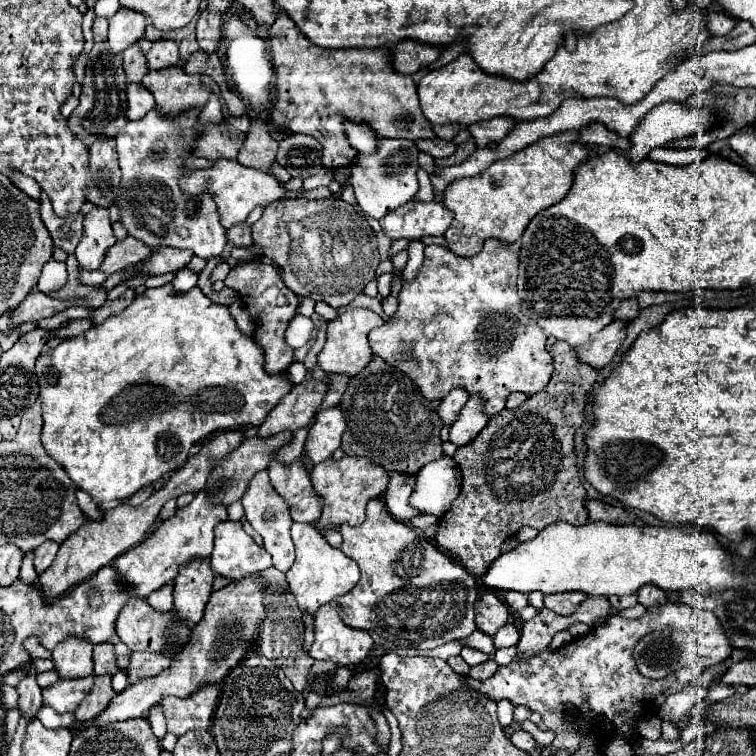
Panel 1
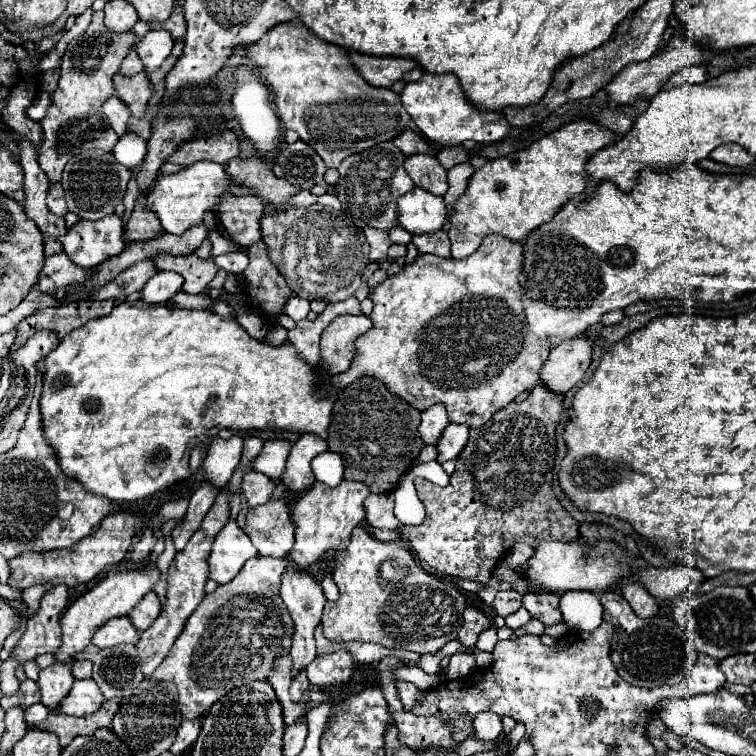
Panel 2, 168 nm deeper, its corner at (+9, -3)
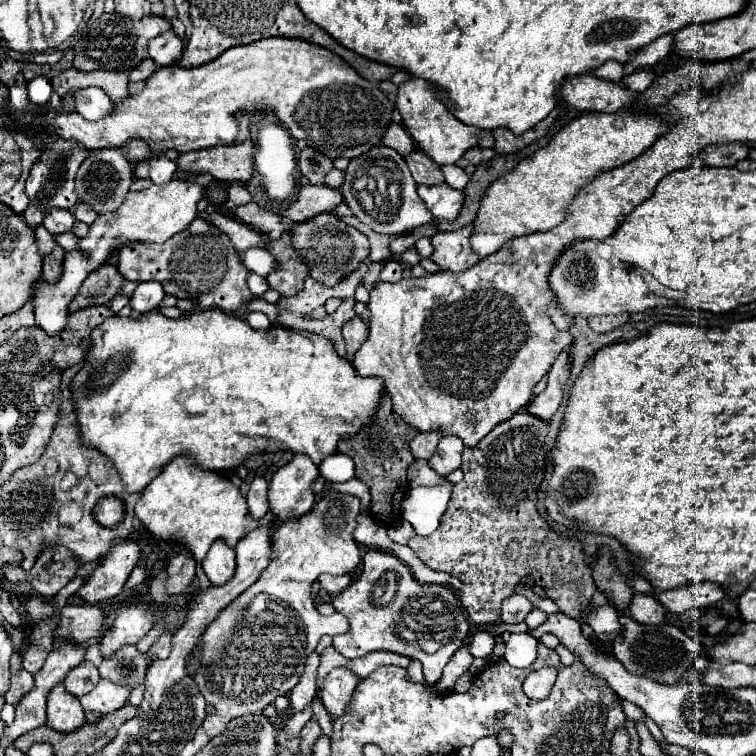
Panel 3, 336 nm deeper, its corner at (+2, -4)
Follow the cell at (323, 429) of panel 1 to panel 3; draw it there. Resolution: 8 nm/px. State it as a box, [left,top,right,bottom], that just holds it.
[269,455,319,519]

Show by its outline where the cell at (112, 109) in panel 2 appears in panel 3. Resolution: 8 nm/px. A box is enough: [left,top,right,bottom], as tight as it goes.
[75,87,113,121]

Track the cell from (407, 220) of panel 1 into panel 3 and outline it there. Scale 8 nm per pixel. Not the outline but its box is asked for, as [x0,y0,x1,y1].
[417,185,463,221]

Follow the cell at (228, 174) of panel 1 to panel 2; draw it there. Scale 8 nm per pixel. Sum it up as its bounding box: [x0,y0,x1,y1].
[146,162,230,234]

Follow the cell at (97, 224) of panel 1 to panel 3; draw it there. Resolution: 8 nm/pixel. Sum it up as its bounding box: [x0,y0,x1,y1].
[55,233,79,251]

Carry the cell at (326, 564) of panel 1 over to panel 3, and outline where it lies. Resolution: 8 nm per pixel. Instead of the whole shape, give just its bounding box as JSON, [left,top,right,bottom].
[291,651,319,711]

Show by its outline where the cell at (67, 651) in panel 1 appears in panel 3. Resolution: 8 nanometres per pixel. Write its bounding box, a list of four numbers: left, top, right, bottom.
[47,683,85,733]

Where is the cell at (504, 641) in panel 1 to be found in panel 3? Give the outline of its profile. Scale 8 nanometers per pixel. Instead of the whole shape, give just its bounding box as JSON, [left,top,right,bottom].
[469,631,495,659]

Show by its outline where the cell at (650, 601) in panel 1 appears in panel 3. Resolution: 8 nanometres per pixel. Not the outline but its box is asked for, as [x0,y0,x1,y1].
[629,593,665,625]

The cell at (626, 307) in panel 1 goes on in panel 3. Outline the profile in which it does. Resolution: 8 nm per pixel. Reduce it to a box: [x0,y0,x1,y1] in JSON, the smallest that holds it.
[587,315,629,333]

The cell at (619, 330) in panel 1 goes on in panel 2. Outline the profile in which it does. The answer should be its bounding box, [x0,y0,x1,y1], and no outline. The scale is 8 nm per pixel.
[540,338,592,394]

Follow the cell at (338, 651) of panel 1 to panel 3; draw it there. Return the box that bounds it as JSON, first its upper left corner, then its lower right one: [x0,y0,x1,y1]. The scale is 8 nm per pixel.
[319,667,359,717]

